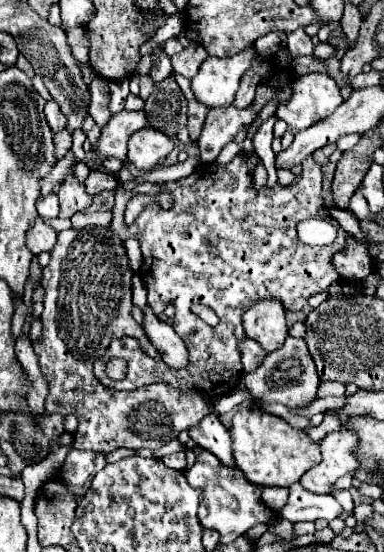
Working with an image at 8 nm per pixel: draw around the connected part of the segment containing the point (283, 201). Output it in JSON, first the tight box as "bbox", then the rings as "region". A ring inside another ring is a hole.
{"bbox":[94,156,350,402],"region":[[[236,156],[232,162],[220,166],[220,164],[200,164],[190,176],[176,180],[176,182],[166,182],[166,184],[140,184],[134,190],[126,192],[122,190],[122,182],[118,178],[118,186],[114,190],[116,202],[112,208],[112,222],[110,222],[110,230],[124,242],[126,238],[138,238],[140,240],[140,250],[142,250],[142,280],[148,288],[148,304],[156,310],[158,318],[162,318],[166,324],[170,324],[176,334],[184,340],[186,348],[188,348],[188,366],[180,368],[174,372],[174,368],[164,368],[164,366],[136,366],[136,356],[128,358],[128,374],[122,382],[112,382],[108,376],[104,376],[104,364],[96,362],[94,364],[94,376],[98,378],[98,382],[102,386],[114,388],[114,390],[138,390],[146,384],[154,384],[154,382],[164,382],[172,388],[180,388],[180,390],[196,390],[204,396],[208,396],[210,402],[216,402],[220,396],[230,394],[236,386],[238,380],[242,376],[242,362],[238,358],[238,342],[244,338],[244,330],[242,330],[242,314],[254,306],[256,302],[260,302],[262,298],[272,298],[282,302],[282,306],[288,312],[296,312],[302,310],[308,302],[308,298],[316,292],[322,292],[324,288],[328,288],[330,284],[338,282],[340,276],[336,272],[336,268],[332,266],[332,256],[340,250],[344,250],[346,246],[346,238],[350,236],[348,232],[340,230],[338,238],[332,242],[332,246],[306,246],[298,240],[296,236],[296,226],[306,220],[306,218],[328,218],[328,214],[324,212],[324,198],[322,198],[322,170],[320,164],[310,156],[302,162],[302,172],[296,176],[296,180],[290,186],[282,186],[276,184],[274,188],[256,188],[254,186],[254,172],[244,172],[246,170],[246,162],[240,160],[240,156]],[[158,190],[170,190],[176,198],[172,210],[162,210],[156,204],[150,204],[144,212],[140,212],[140,216],[136,218],[136,222],[132,226],[126,226],[124,220],[124,210],[126,204],[138,196],[138,194],[154,194]],[[168,304],[174,304],[176,308],[176,316],[174,318],[166,318],[164,310]],[[192,304],[204,304],[208,308],[212,308],[216,312],[216,316],[220,318],[218,326],[210,328],[206,326],[202,320],[198,320],[198,316],[194,312],[190,312]]]}

